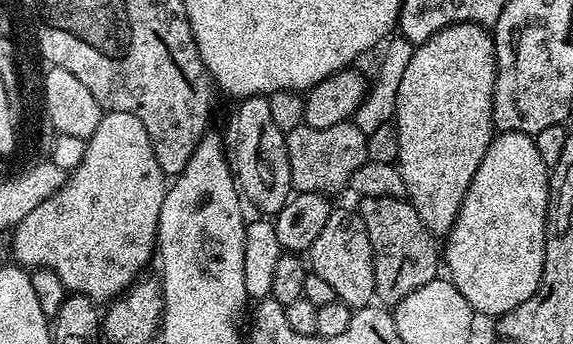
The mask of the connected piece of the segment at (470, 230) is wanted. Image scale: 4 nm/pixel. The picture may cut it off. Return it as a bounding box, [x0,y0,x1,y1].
[446,132,550,318]

